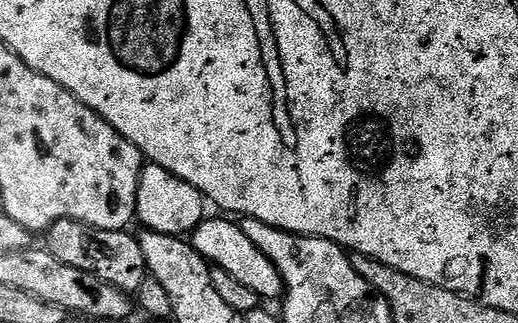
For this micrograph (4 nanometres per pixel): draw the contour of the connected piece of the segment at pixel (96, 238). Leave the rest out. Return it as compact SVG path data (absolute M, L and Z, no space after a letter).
M58 220L53 222L53 226L48 228L45 233L45 239L47 239L45 248L46 251L52 252L61 262L65 262L69 266L77 266L77 270L85 270L89 274L97 274L97 278L109 282L109 286L117 286L117 290L135 294L138 293L141 282L145 282L145 278L149 273L145 262L145 254L141 254L139 241L134 235L130 236L129 233L130 231L127 230L121 232L101 230L76 220Z

